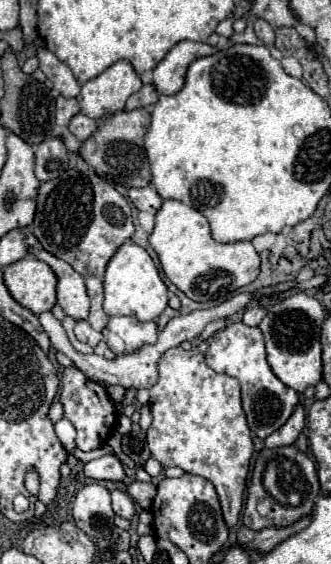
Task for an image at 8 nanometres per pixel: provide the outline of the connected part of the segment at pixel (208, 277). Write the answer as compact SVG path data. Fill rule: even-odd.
M163 200L163 206L155 214L155 228L149 234L149 244L157 252L165 276L195 302L225 300L229 292L251 284L259 274L259 254L251 242L215 242L207 218L199 210L177 200Z

